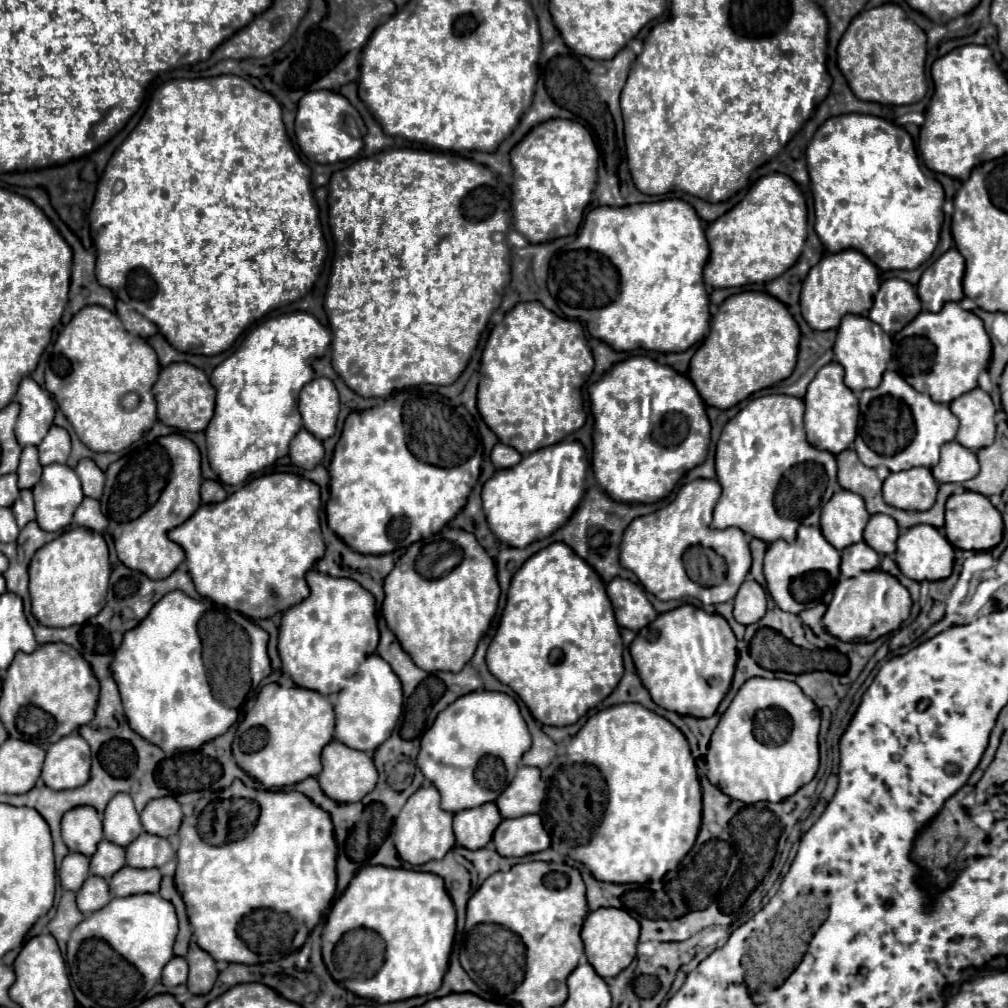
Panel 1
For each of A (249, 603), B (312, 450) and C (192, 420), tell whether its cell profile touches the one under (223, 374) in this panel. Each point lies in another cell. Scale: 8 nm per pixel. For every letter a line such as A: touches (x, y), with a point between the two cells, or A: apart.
A: touches (243, 483)
B: touches (292, 438)
C: touches (214, 402)

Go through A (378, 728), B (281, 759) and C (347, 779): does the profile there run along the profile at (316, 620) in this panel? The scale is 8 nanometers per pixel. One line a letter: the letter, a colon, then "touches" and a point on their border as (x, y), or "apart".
A: touches (355, 669)
B: touches (315, 690)
C: apart

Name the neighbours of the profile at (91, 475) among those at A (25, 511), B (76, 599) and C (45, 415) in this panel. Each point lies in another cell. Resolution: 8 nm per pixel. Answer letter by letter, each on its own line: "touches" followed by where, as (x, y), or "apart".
A: apart
B: apart
C: apart

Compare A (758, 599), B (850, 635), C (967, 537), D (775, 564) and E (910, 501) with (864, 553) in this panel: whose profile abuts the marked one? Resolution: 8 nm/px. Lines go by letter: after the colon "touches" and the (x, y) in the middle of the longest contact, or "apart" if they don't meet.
A: apart
B: touches (859, 573)
C: apart
D: touches (840, 564)
E: apart

